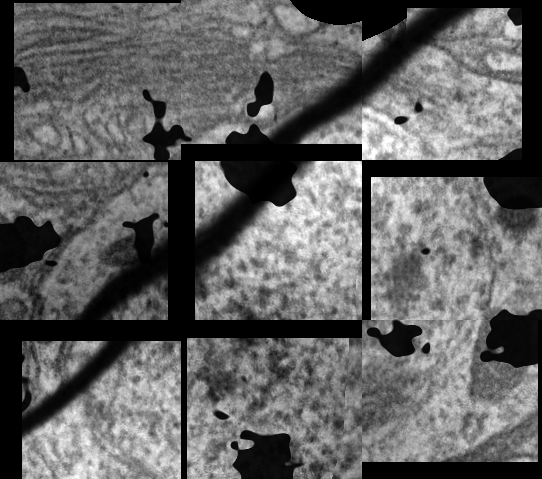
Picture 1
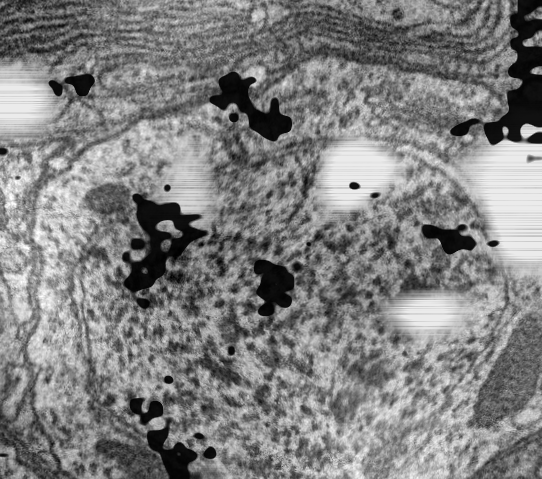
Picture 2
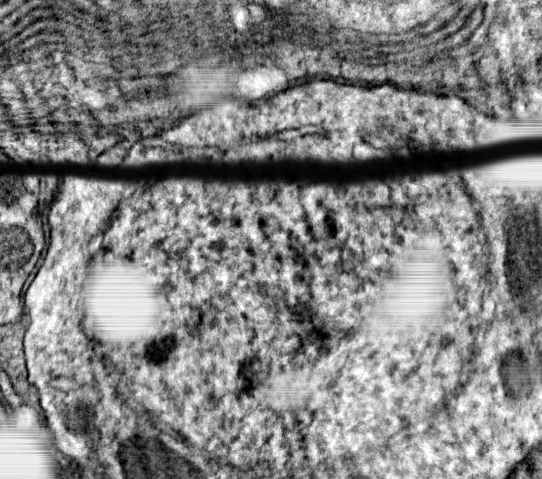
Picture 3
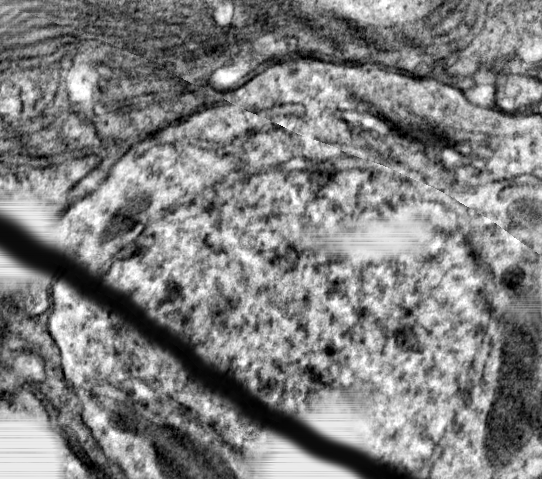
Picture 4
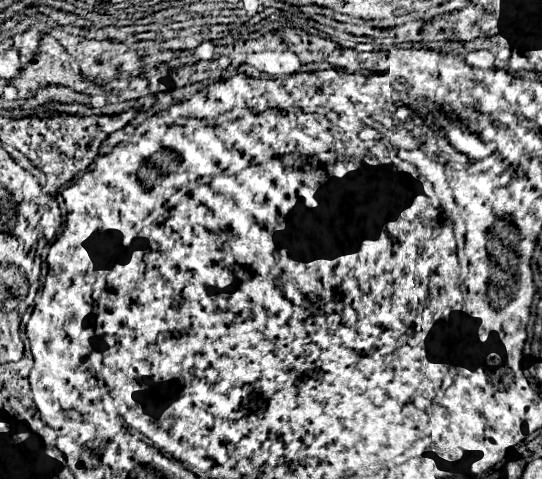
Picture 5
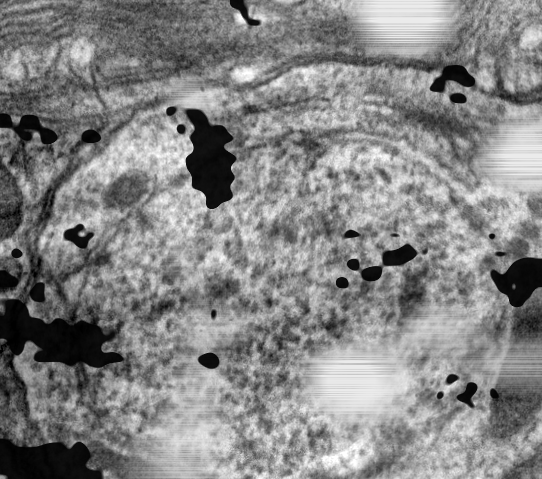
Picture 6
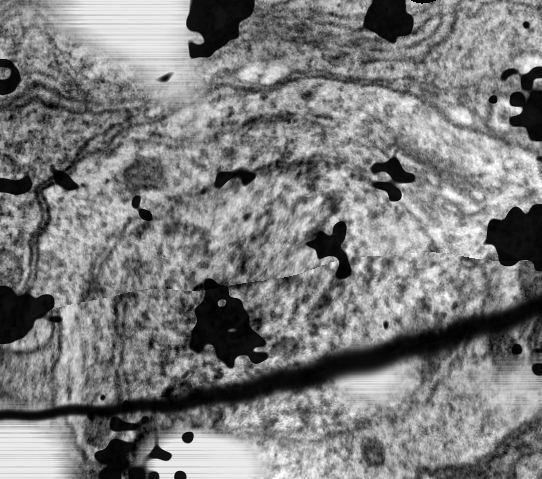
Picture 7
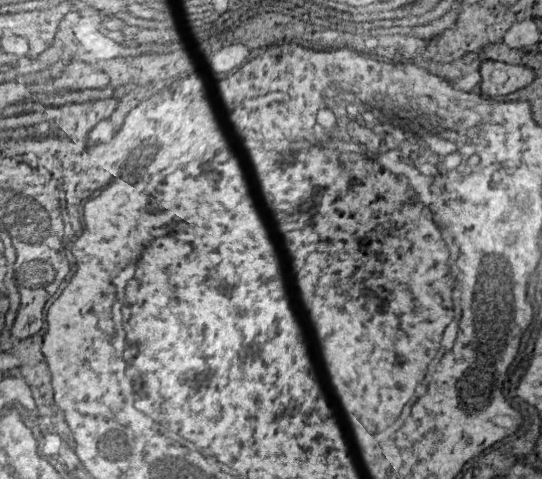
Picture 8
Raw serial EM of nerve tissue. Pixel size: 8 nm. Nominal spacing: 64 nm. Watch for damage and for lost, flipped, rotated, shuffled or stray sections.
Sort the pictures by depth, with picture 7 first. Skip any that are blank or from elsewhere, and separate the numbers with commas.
7, 5, 3, 8, 4, 6, 2, 1

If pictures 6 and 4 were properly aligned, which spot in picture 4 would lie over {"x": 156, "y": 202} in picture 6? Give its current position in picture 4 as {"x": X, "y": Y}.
{"x": 150, "y": 231}

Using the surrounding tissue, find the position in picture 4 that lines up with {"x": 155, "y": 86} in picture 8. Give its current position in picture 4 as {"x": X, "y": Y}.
{"x": 140, "y": 134}

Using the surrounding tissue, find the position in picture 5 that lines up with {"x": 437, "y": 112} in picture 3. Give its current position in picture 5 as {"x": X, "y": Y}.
{"x": 436, "y": 69}

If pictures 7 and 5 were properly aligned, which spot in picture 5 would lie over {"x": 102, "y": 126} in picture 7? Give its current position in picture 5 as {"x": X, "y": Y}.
{"x": 123, "y": 117}

